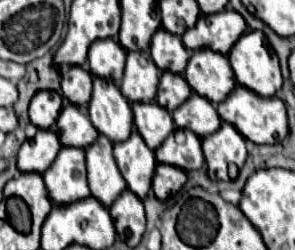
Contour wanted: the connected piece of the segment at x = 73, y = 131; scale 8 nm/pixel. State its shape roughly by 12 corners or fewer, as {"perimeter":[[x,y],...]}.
{"perimeter":[[62,108],[56,134],[62,146],[86,150],[98,138],[90,118]]}

